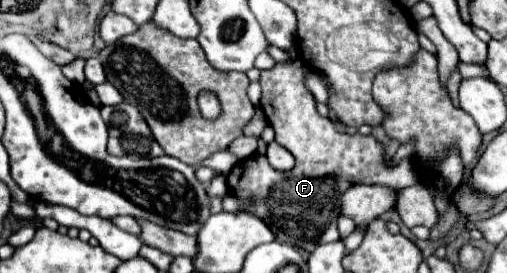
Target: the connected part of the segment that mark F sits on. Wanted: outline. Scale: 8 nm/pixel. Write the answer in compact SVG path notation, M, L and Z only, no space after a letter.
M290 60L290 62L278 62L270 70L262 70L260 86L262 86L262 100L260 106L264 110L265 117L275 132L275 140L284 142L284 148L292 152L296 158L296 166L288 172L274 170L268 164L267 158L256 152L254 156L240 160L230 172L228 172L228 192L246 202L244 212L258 214L258 218L274 232L278 242L286 242L298 248L304 248L312 252L316 246L332 242L340 238L338 234L338 216L340 216L340 194L348 190L348 186L354 184L386 184L394 186L398 190L406 186L414 186L420 182L420 172L416 168L416 162L412 156L400 160L396 166L390 166L384 158L384 146L374 136L362 136L362 134L342 134L334 128L334 124L328 118L322 118L316 110L316 98L306 88L306 64L304 60Z

